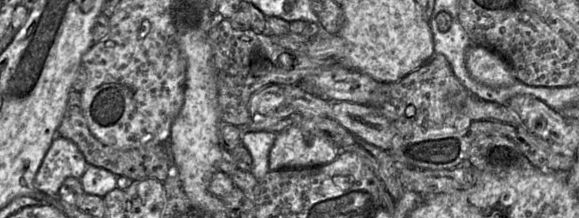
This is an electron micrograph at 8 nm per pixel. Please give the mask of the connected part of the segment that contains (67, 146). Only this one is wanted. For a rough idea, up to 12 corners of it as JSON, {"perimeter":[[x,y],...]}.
{"perimeter":[[56,135],[34,179],[56,197],[64,180],[81,180],[88,163]]}

